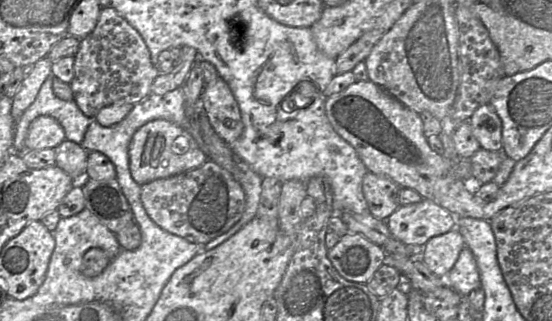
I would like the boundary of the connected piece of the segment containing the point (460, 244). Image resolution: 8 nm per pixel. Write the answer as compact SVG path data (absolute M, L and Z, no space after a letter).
M454 228L445 234L430 238L420 249L420 256L416 258L421 259L433 274L445 278L464 247L463 236Z

